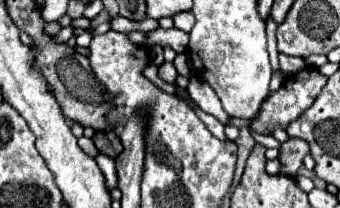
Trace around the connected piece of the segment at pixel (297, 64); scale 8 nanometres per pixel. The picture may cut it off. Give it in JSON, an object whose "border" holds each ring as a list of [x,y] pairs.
{"border":[[[279,53],[278,61],[285,75],[296,74],[306,66],[303,58],[285,56],[285,54],[282,53]]]}

